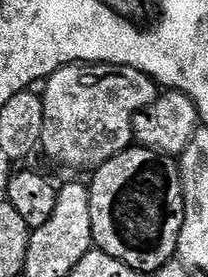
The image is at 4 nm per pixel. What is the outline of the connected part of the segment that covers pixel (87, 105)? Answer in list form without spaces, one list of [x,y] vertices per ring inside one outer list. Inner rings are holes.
[[[102,63],[64,65],[46,78],[43,87],[44,129],[39,139],[42,151],[63,165],[88,171],[132,148],[133,119],[157,96],[157,86],[149,75],[133,67]]]

